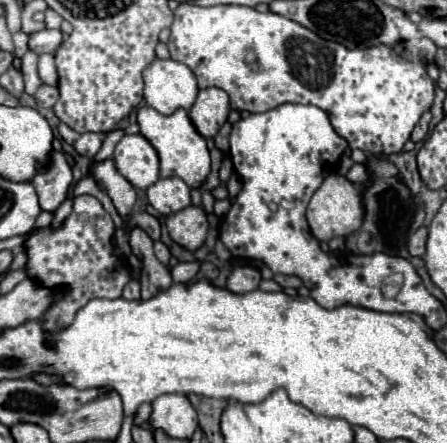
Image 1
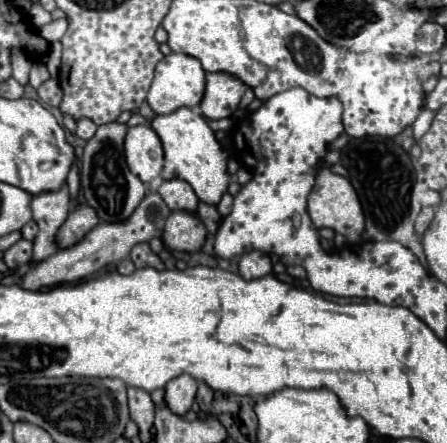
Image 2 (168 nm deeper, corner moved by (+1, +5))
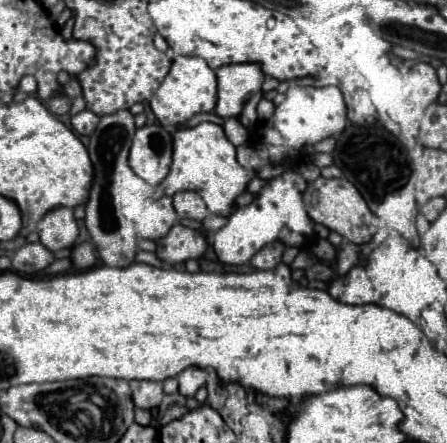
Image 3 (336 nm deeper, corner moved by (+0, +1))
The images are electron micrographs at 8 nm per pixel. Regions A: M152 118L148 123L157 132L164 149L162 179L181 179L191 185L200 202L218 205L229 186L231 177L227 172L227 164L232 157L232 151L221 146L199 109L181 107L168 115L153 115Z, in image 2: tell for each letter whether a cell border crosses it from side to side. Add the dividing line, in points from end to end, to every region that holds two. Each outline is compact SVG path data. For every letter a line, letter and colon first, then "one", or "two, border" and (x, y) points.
A: one

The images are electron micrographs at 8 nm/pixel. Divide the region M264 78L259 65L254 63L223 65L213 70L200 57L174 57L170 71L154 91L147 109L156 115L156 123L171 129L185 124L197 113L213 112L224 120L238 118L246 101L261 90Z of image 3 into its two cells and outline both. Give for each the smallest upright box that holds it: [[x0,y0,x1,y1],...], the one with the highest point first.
[[148,56,217,129],[213,63,265,120]]

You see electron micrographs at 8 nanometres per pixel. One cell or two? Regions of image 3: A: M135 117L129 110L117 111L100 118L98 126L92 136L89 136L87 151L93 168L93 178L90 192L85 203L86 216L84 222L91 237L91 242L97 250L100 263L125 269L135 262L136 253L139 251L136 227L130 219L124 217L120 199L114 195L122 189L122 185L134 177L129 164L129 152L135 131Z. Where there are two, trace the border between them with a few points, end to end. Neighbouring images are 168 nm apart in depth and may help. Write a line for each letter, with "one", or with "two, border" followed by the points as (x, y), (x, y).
A: one

